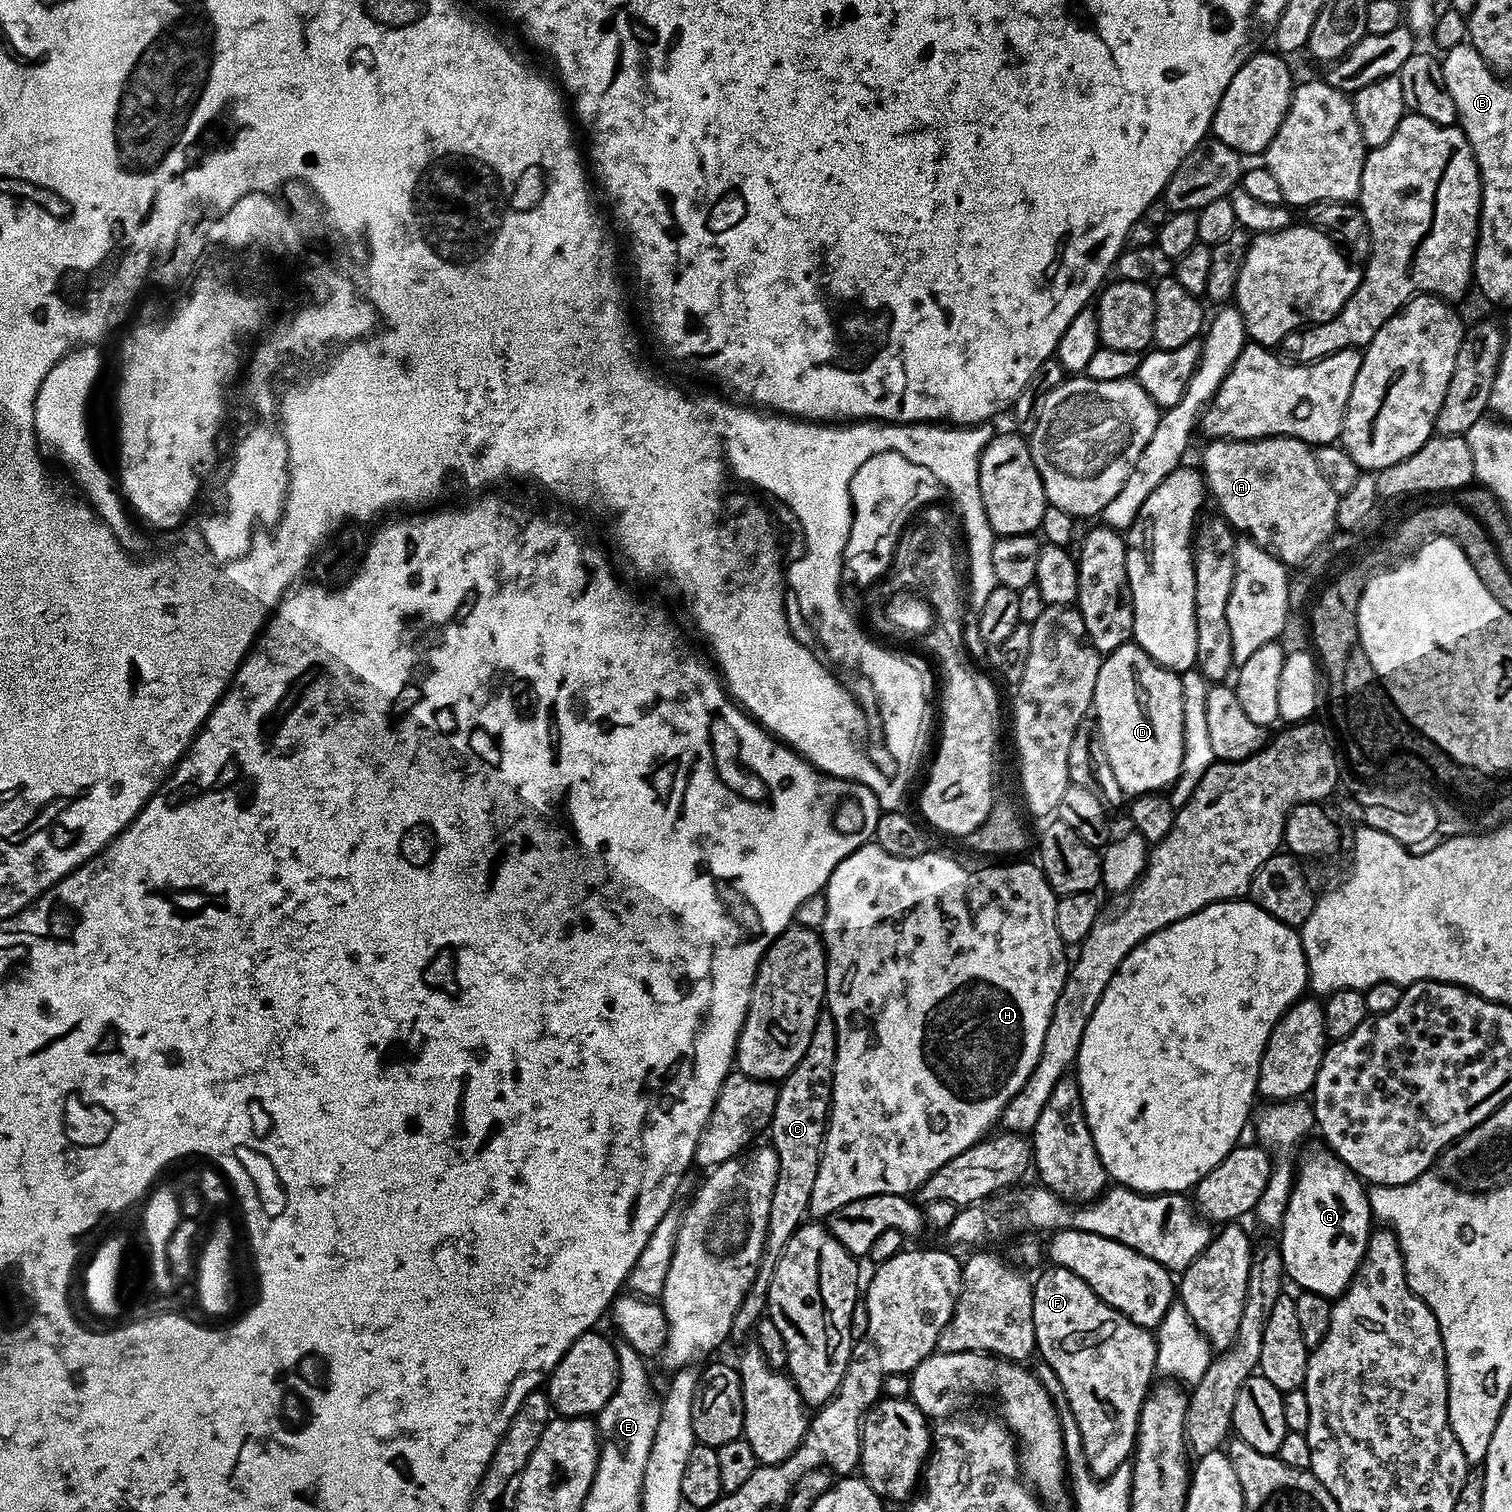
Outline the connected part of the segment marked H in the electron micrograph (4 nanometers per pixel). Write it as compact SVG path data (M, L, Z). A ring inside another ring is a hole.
M869 842L863 844L858 850L854 850L842 862L838 862L838 866L830 874L828 887L823 891L826 898L826 922L822 922L822 926L818 931L824 942L824 953L828 955L828 965L826 966L826 1010L834 1018L834 1026L838 1030L838 1054L834 1062L832 1110L828 1117L828 1128L824 1132L824 1150L820 1154L818 1174L814 1178L814 1194L810 1194L810 1202L808 1203L809 1213L813 1217L827 1218L834 1210L838 1210L858 1198L866 1198L874 1194L908 1196L915 1193L926 1182L926 1178L930 1178L930 1174L934 1174L934 1170L938 1170L938 1166L946 1166L946 1162L950 1162L950 1158L962 1154L971 1144L981 1139L987 1133L984 1131L991 1124L995 1125L999 1121L1005 1106L1011 1102L1014 1094L1018 1094L1018 1090L1022 1090L1022 1086L1026 1086L1026 1078L1030 1078L1034 1066L1040 1061L1042 1038L1046 1038L1046 1026L1050 1026L1050 1014L1054 1010L1054 1002L1058 1002L1058 994L1068 977L1070 956L1064 953L1067 952L1066 945L1058 934L1058 926L1054 926L1054 910L1056 909L1058 897L1048 884L1044 871L1036 862L1032 862L1032 864L1012 863L1016 862L1001 863L1004 864L1001 868L963 868L958 861L951 860L950 857L943 856L942 853L936 852L936 850L930 850L918 858L894 858L894 854L886 854L886 850L882 850L874 842Z

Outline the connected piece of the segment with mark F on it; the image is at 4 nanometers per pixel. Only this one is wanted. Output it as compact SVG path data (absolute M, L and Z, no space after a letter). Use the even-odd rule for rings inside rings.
M1048 1266L1040 1277L1035 1277L1032 1305L1036 1352L1041 1361L1054 1368L1054 1373L1062 1382L1066 1399L1078 1422L1087 1468L1097 1478L1108 1477L1118 1466L1129 1461L1136 1447L1140 1411L1156 1372L1156 1337L1149 1329L1138 1326L1098 1298L1098 1294L1094 1294L1094 1290L1090 1290L1078 1274L1059 1266Z

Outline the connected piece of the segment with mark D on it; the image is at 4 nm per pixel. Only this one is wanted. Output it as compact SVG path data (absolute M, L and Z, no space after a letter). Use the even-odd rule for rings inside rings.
M1135 642L1118 646L1118 650L1101 659L1091 711L1110 770L1114 770L1114 778L1118 778L1118 786L1123 792L1135 798L1171 789L1182 770L1184 753L1180 673L1163 668Z

